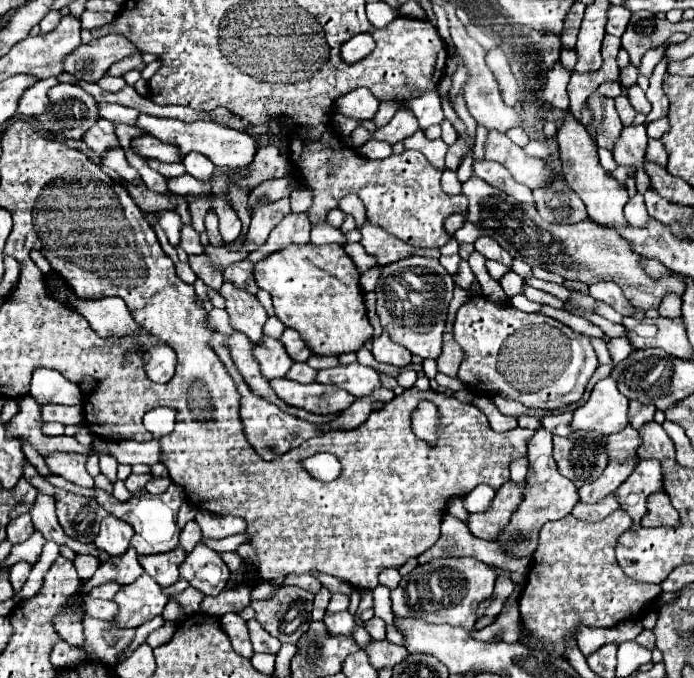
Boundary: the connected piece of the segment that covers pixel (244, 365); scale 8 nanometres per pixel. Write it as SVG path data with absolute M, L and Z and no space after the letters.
M234 333L228 337L228 347L230 347L230 353L232 353L232 359L238 367L238 371L242 373L244 381L250 385L250 389L264 397L266 401L272 401L274 405L278 405L282 411L286 413L292 413L296 417L302 417L306 421L312 421L312 423L328 423L332 419L338 417L338 413L332 413L332 415L316 415L316 413L310 413L310 411L304 411L300 407L292 407L292 405L286 405L276 393L274 389L270 389L270 383L266 381L266 377L262 377L260 369L258 369L258 361L254 357L254 343L250 339L246 339L242 333Z

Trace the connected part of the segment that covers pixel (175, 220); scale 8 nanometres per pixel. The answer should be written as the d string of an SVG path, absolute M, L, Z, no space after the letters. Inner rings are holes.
M160 209L160 211L156 211L156 219L158 219L158 225L164 229L164 233L168 235L170 243L178 245L180 227L182 227L180 215L176 211L172 211L172 209Z

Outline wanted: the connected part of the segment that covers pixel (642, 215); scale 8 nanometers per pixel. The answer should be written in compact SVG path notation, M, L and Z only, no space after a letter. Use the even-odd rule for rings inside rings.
M636 195L634 199L630 199L624 207L624 215L626 215L626 221L634 227L646 227L648 221L650 221L650 215L646 211L646 205L644 205L644 199L642 195Z

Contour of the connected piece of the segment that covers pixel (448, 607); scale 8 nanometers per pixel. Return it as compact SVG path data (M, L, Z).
M474 557L458 559L434 559L426 565L418 565L412 573L402 577L400 585L390 593L392 611L396 617L412 617L426 623L448 623L466 631L474 629L476 607L480 601L492 595L496 569Z

